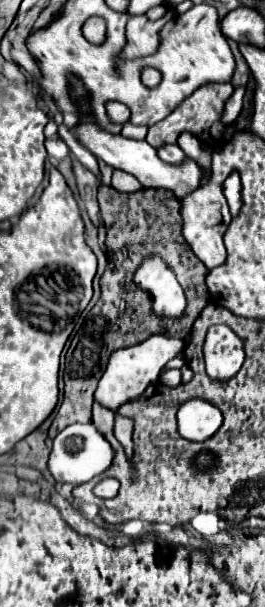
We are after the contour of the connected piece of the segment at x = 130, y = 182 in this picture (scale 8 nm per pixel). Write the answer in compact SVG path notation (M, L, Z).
M117 169L112 174L111 186L119 192L125 193L135 192L143 188L134 176Z

